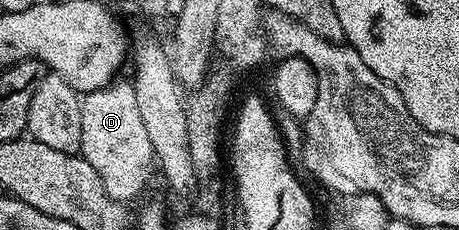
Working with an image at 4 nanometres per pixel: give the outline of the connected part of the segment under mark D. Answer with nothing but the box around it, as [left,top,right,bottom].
[79,80,155,204]

